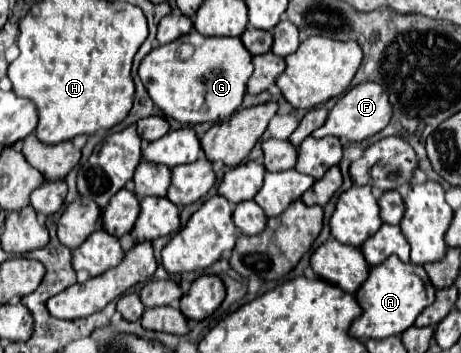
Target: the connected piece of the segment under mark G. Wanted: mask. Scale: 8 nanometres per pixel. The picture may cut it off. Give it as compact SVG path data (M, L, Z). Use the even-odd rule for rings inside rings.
M192 30L186 36L156 46L150 52L138 70L152 102L170 118L182 124L200 124L200 122L222 122L232 116L246 92L246 82L252 76L252 54L244 48L240 38L216 38L202 36ZM180 44L192 44L194 54L188 60L180 60L176 50Z

